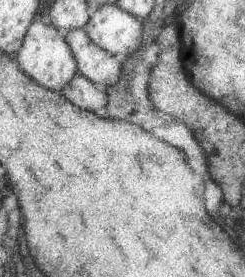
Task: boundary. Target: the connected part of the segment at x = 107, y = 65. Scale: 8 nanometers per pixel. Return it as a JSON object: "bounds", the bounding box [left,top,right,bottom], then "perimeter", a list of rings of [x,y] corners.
{"bounds":[64,28,122,89],"perimeter":[[[82,28],[73,29],[64,37],[76,62],[77,73],[103,89],[114,85],[122,73],[120,58],[98,49]]]}

